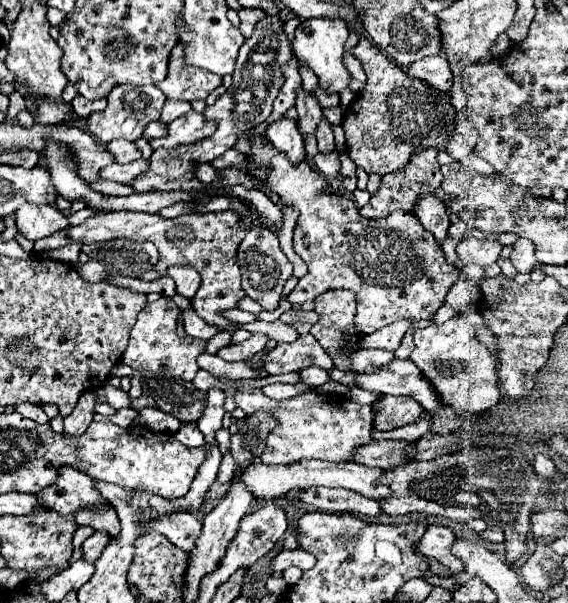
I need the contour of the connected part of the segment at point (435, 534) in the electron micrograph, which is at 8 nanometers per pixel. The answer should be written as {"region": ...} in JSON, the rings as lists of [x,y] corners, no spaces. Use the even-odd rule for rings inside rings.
{"region":[[[429,525],[425,535],[419,541],[419,553],[425,557],[437,559],[443,567],[447,567],[451,573],[459,573],[464,570],[463,563],[451,555],[451,546],[456,537],[450,528],[439,525]]]}

